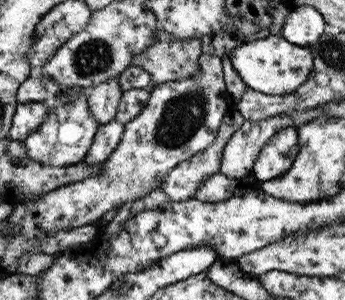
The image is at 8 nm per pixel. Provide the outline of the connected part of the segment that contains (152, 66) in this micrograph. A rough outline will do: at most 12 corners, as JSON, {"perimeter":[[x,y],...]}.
{"perimeter":[[156,24],[132,65],[152,90],[200,72],[201,39],[175,41]]}

